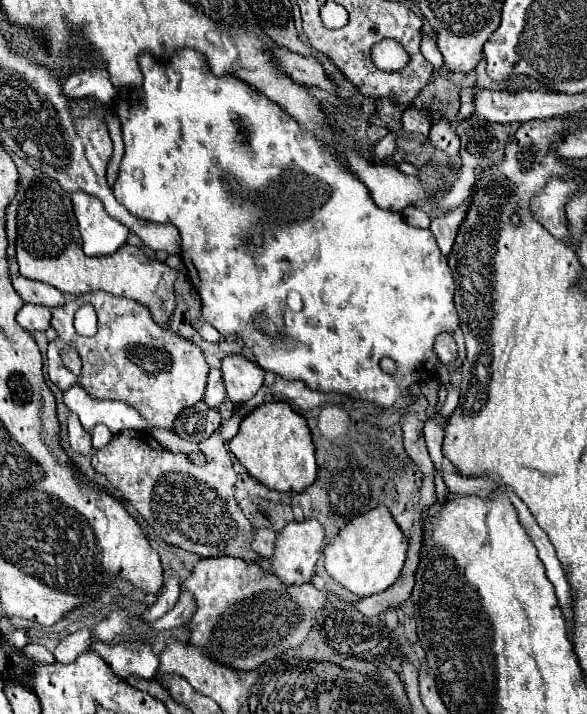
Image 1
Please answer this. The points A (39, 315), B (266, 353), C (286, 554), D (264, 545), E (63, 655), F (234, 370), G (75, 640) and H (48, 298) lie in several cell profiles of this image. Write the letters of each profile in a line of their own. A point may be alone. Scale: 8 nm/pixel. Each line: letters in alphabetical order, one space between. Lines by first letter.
A
B
C
D
E G
F
H

